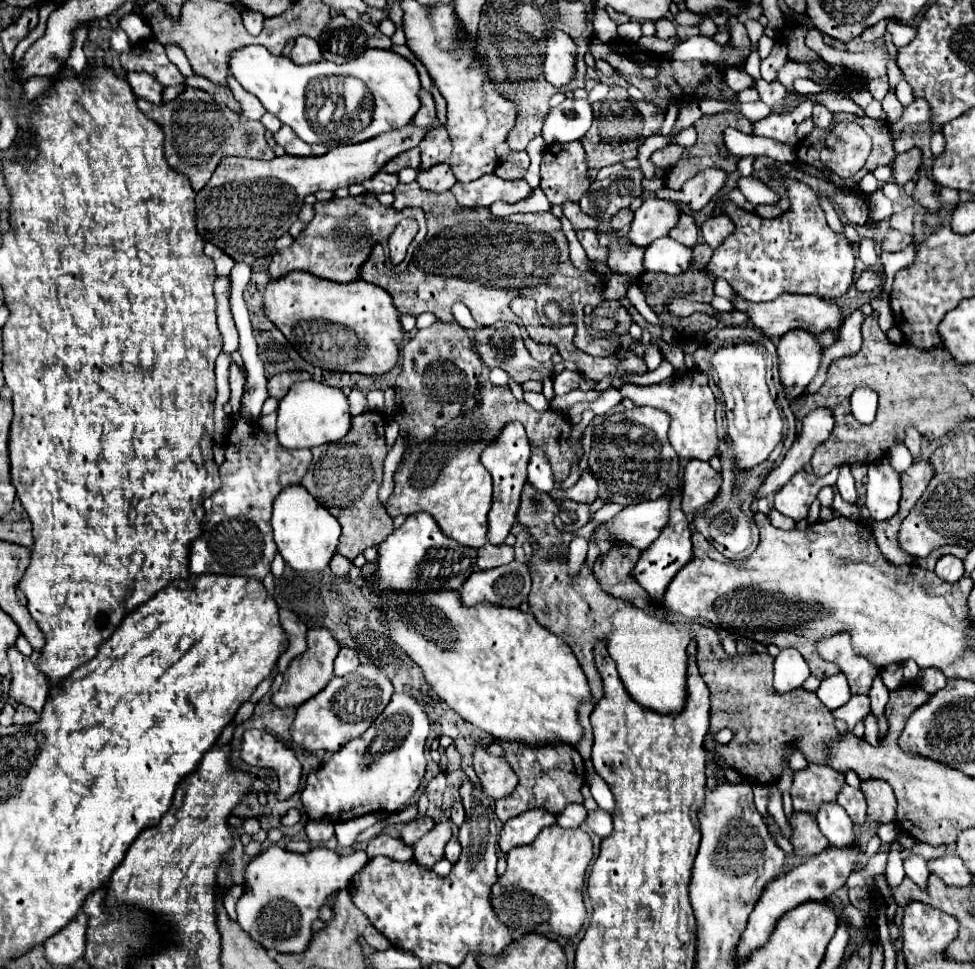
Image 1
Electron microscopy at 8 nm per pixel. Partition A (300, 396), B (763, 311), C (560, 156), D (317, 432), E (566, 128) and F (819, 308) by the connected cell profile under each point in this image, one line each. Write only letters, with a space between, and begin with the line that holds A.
A D
B F
C
E

